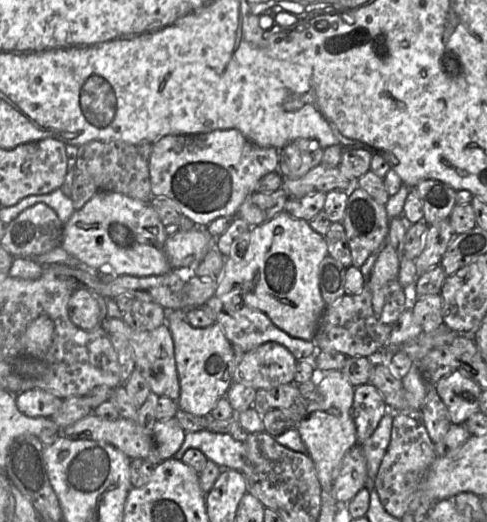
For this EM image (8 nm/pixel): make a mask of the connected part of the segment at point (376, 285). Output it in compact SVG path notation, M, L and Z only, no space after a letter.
M385 243L378 252L366 285L372 293L372 306L376 315L380 315L385 303L386 284L398 277L401 256L389 244Z

